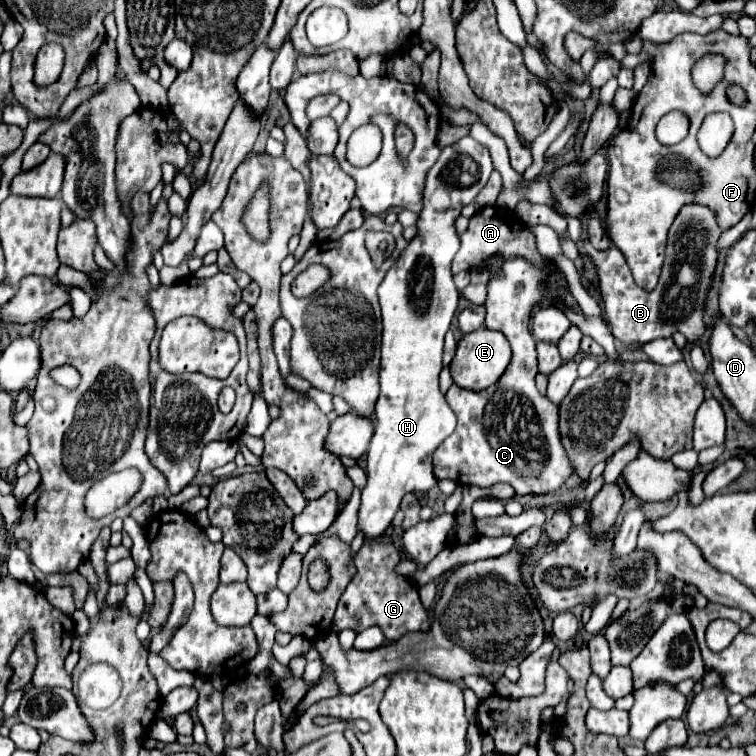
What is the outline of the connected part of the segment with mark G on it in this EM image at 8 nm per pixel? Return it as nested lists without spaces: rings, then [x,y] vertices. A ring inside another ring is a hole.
[[[363,543],[361,551],[355,557],[357,573],[347,585],[347,589],[343,591],[335,611],[335,619],[331,625],[335,633],[343,629],[355,629],[359,633],[371,625],[379,625],[387,641],[393,643],[393,641],[399,641],[405,633],[429,631],[431,621],[425,607],[421,605],[417,585],[409,577],[399,575],[395,571],[399,561],[401,561],[401,555],[393,545]]]

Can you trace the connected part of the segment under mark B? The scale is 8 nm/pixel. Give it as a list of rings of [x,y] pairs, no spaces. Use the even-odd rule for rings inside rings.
[[[699,203],[683,205],[677,213],[677,219],[671,223],[667,233],[665,247],[665,263],[659,275],[659,283],[653,291],[641,291],[635,285],[631,269],[617,247],[609,247],[609,251],[597,251],[591,247],[589,234],[583,230],[579,219],[565,215],[567,231],[577,245],[580,255],[589,255],[599,267],[599,291],[603,299],[605,321],[613,333],[613,337],[625,347],[639,347],[659,337],[671,337],[675,331],[681,331],[689,337],[689,343],[699,341],[707,329],[705,325],[705,301],[711,289],[713,273],[719,257],[719,237],[721,227],[717,223],[717,215]]]

